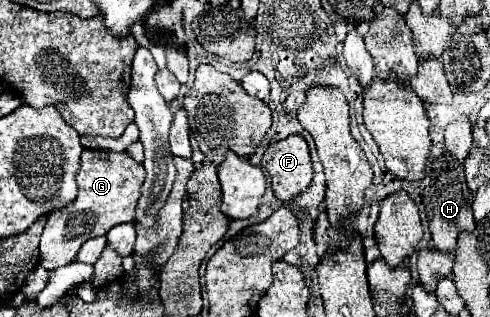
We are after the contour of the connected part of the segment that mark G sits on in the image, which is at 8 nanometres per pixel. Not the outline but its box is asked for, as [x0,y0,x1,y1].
[39,150,145,270]

